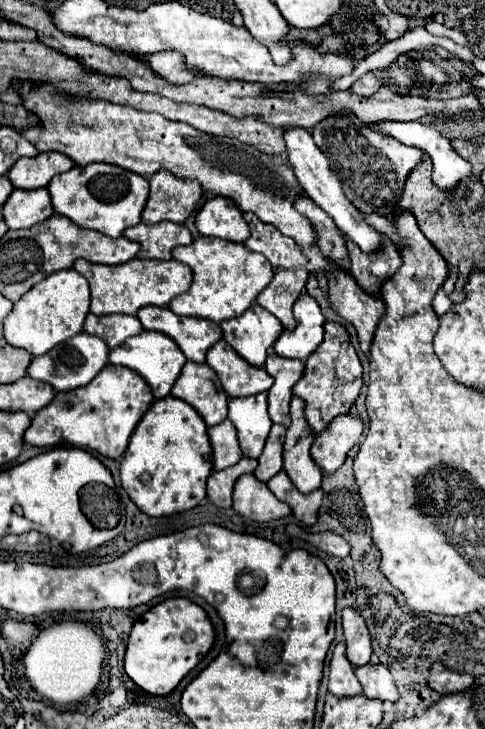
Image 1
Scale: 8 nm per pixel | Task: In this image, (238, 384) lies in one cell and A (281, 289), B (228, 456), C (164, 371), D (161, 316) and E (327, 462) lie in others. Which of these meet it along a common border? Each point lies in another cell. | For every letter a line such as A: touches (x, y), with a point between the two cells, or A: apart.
A: apart
B: apart
C: apart
D: touches (210, 347)
E: apart

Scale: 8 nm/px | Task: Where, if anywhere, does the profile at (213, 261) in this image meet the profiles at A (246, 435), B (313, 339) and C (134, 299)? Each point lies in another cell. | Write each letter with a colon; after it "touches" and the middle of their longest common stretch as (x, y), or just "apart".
A: apart
B: apart
C: touches (191, 282)

